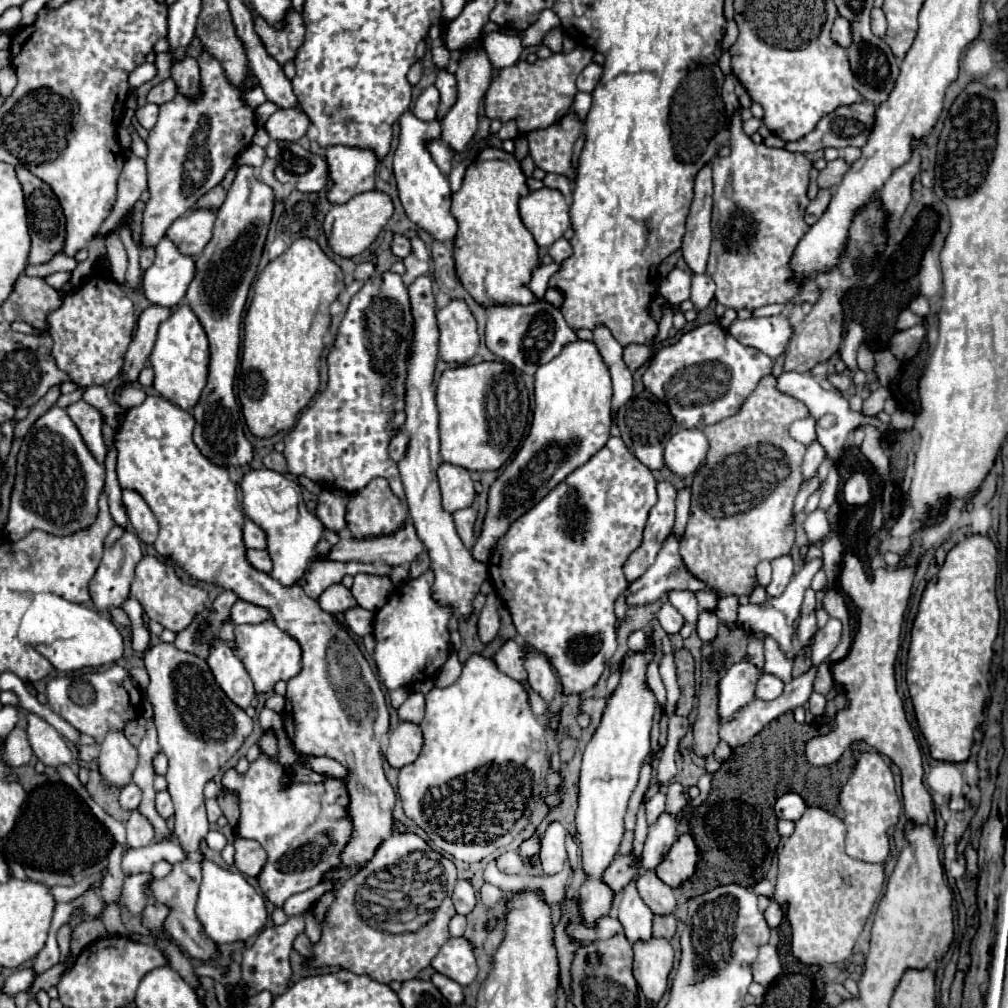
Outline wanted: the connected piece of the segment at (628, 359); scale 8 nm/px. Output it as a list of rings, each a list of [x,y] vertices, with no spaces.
[[[625,345],[623,347],[623,361],[629,369],[639,369],[647,359],[649,359],[651,351],[647,345]]]

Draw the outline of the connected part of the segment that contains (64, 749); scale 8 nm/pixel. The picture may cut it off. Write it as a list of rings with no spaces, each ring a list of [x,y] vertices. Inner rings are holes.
[[[29,713],[25,731],[29,737],[31,749],[39,761],[43,761],[45,765],[55,765],[55,767],[57,765],[71,765],[73,753],[69,751],[65,739],[43,717]]]

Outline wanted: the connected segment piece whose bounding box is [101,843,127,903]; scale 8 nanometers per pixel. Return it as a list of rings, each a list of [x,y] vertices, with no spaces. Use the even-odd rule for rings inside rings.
[[[115,845],[107,857],[109,861],[109,873],[107,877],[103,877],[103,885],[101,885],[101,897],[107,901],[107,903],[113,903],[121,897],[121,889],[123,889],[123,871],[121,871],[121,859],[125,855],[127,847],[123,845]]]

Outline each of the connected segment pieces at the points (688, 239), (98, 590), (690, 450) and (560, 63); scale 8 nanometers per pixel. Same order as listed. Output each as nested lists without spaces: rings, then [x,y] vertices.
[[[705,165],[695,177],[693,203],[687,217],[687,231],[683,237],[683,259],[693,273],[705,273],[711,245],[711,209],[713,209],[713,181],[711,167]]]
[[[125,531],[123,537],[113,543],[113,547],[103,549],[103,563],[99,563],[99,569],[97,569],[97,573],[93,575],[93,579],[89,583],[91,601],[97,609],[109,613],[109,611],[123,605],[123,601],[129,597],[131,581],[135,577],[135,565],[141,561],[141,557],[143,557],[141,541],[133,531]]]
[[[681,429],[665,445],[665,465],[679,477],[689,477],[705,461],[709,441],[701,429]]]
[[[577,47],[571,53],[553,53],[551,57],[537,59],[535,63],[521,59],[507,69],[499,69],[485,93],[485,115],[501,123],[515,121],[519,135],[551,127],[571,111],[573,97],[577,93],[575,81],[591,63],[591,57],[591,49]]]

